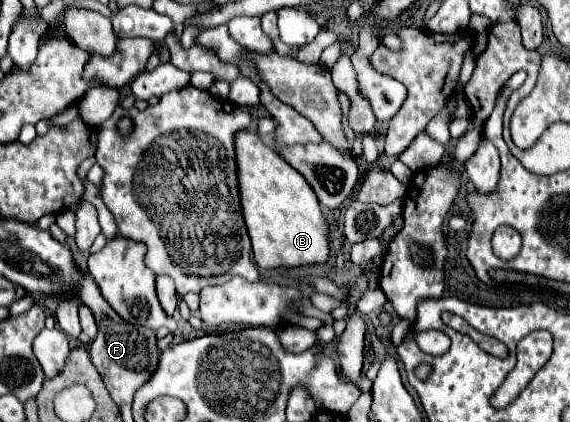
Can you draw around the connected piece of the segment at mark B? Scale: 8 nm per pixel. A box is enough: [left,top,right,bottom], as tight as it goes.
[236,131,330,269]

